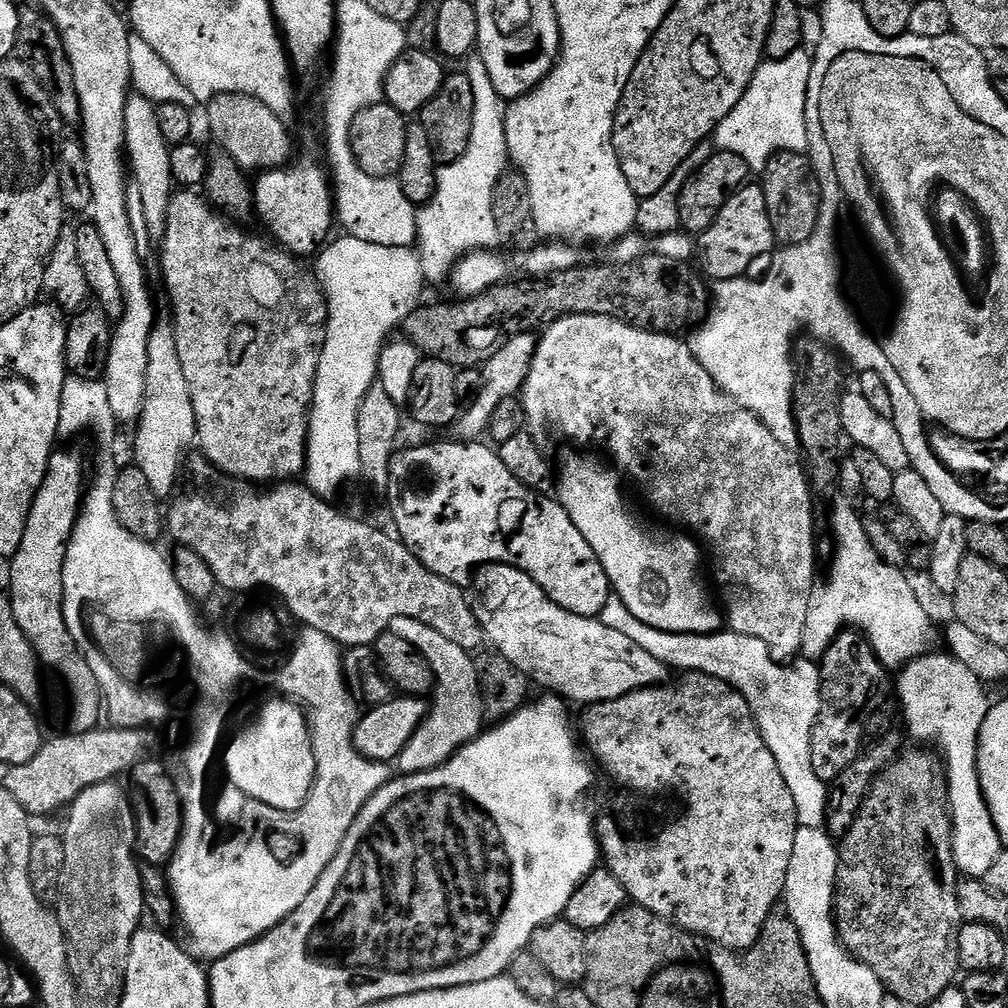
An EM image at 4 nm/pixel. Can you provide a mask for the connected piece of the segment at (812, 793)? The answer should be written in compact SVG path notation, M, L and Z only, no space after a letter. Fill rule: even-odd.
M615 598L608 599L598 619L610 626L610 630L618 630L618 634L626 634L626 638L638 642L646 654L654 654L654 658L668 665L669 669L701 672L735 688L748 701L762 738L770 754L774 754L774 762L778 762L778 770L782 770L782 778L786 778L790 794L794 794L797 825L801 828L818 828L825 823L829 785L814 774L814 766L810 762L810 734L820 709L822 687L820 669L813 661L800 658L795 662L777 662L758 638L731 630L713 632L710 636L654 630L654 626L638 622L638 618L626 610L624 603Z

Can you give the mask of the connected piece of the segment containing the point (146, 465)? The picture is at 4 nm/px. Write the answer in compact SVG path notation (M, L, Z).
M168 318L157 319L150 334L148 365L146 366L146 394L142 402L140 418L134 425L136 431L135 467L146 474L150 490L158 498L168 498L177 491L185 463L184 451L197 443L194 402L190 402L190 385L182 374L182 362L178 359L176 330Z

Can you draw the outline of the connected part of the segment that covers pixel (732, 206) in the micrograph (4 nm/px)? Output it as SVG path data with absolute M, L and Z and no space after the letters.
M749 182L722 205L708 229L699 233L699 267L703 275L713 281L739 280L745 274L751 273L748 271L755 260L762 259L764 255L767 257L777 244L776 235L770 226L770 214L766 210L764 189L759 183Z

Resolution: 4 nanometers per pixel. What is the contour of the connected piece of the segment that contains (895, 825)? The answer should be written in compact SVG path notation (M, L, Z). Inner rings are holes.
M901 751L899 757L893 760L888 765L888 769L874 781L871 790L868 791L868 797L864 800L864 805L860 808L860 813L856 815L850 830L838 844L840 865L836 875L834 905L838 939L857 960L862 961L870 970L874 970L874 974L891 995L899 998L907 1006L913 1006L913 1004L927 1006L930 1002L934 1002L946 989L957 983L956 972L961 971L958 934L962 917L956 889L958 869L954 862L954 846L952 845L952 811L948 808L948 772L944 768L943 759L935 751L932 752Z

